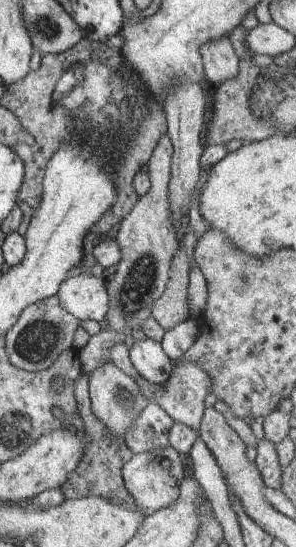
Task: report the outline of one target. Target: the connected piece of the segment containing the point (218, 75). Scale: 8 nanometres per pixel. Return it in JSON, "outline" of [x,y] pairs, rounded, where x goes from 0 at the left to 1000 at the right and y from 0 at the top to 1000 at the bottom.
{"outline":[[[774,69],[689,80],[679,97],[689,141],[709,157],[747,155],[804,139],[811,119]]]}

